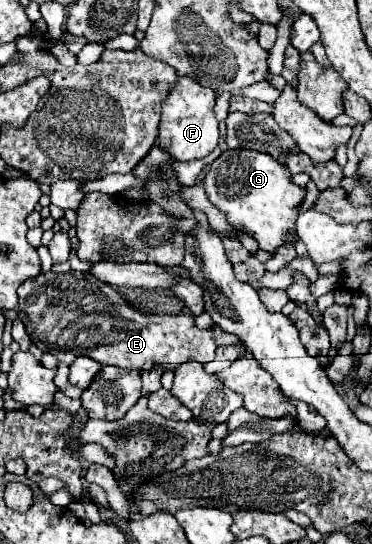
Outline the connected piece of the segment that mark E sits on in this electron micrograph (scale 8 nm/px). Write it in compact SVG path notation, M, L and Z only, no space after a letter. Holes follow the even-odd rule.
M42 272L36 278L28 278L26 282L22 282L22 286L18 288L18 296L20 296L18 318L24 322L32 342L40 350L54 354L66 366L78 354L88 354L98 362L122 368L184 364L188 360L206 364L214 360L218 348L214 340L214 330L198 328L190 314L178 316L142 314L130 308L126 300L111 285L94 278L90 272L66 272L66 274ZM72 286L74 294L70 294ZM78 286L82 286L80 292L76 290ZM106 301L118 301L114 302L118 318L114 318L114 310L106 306Z

